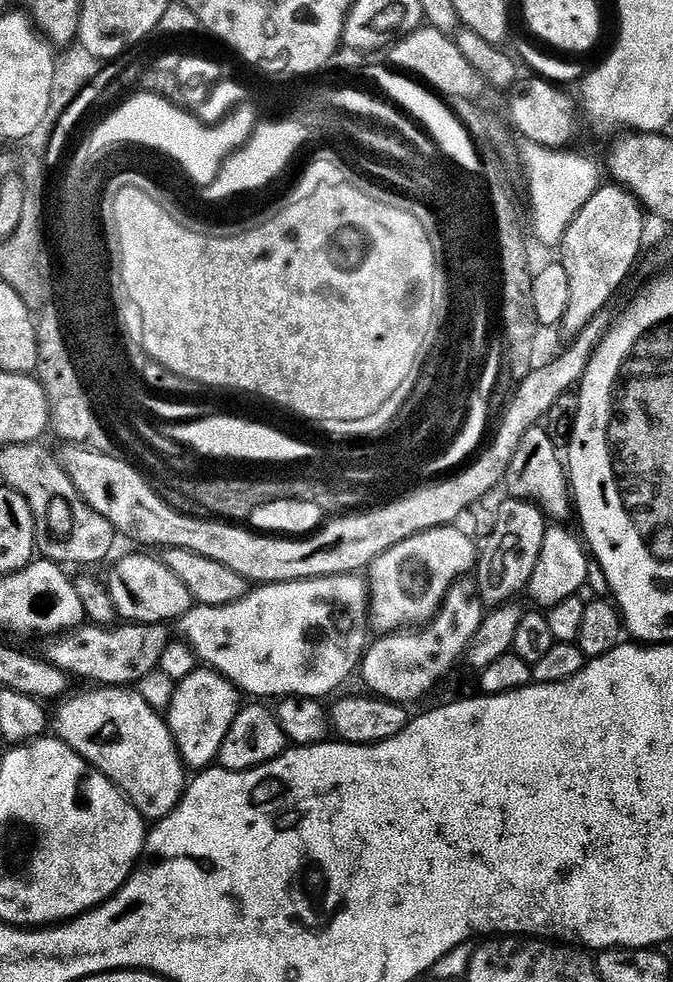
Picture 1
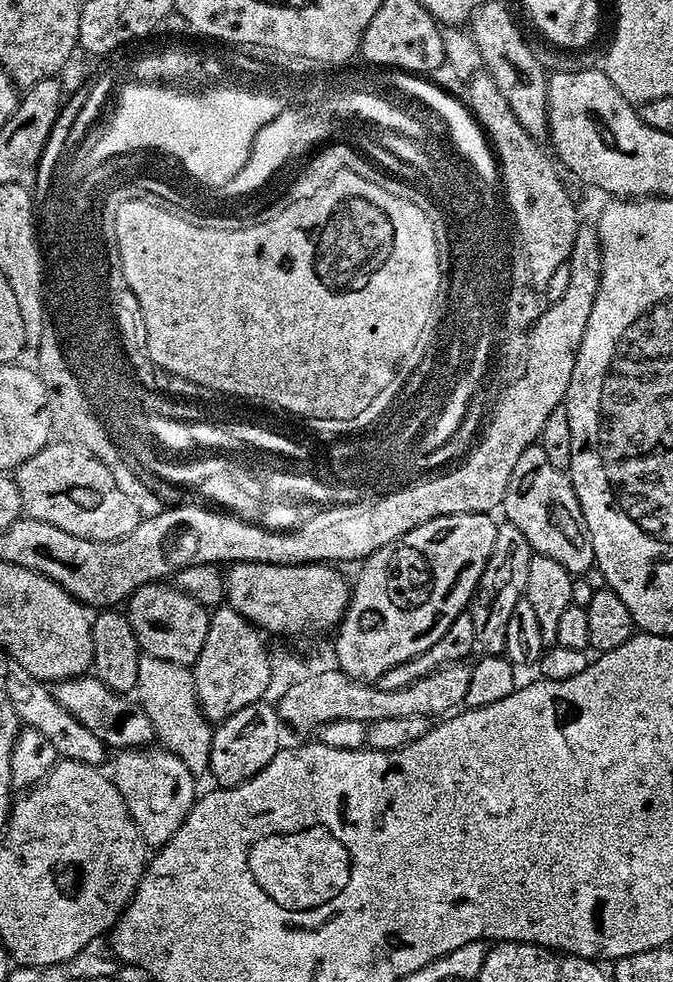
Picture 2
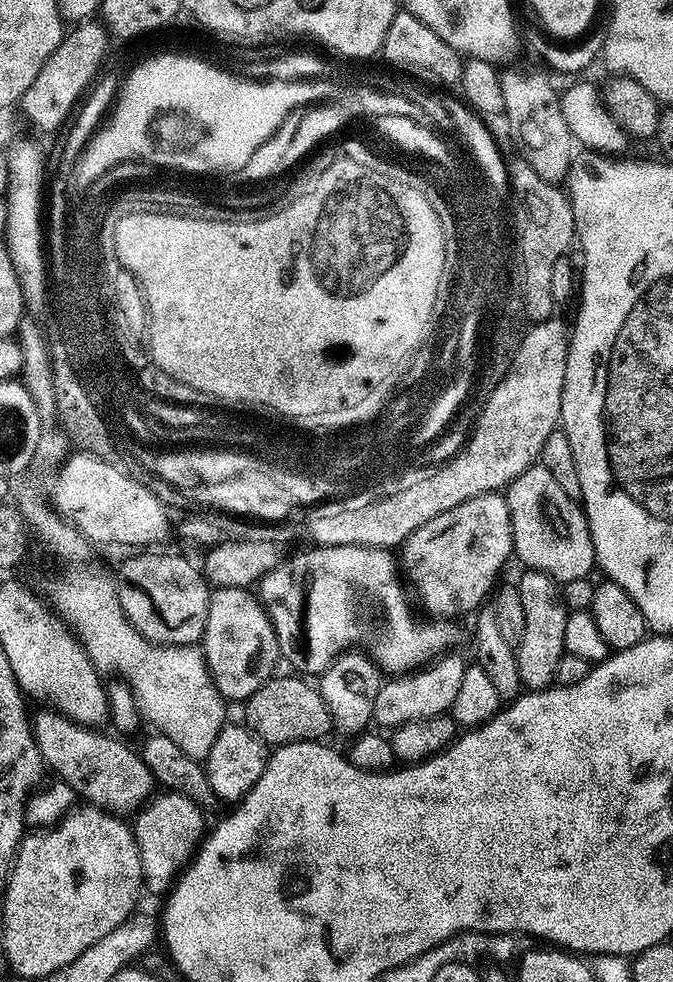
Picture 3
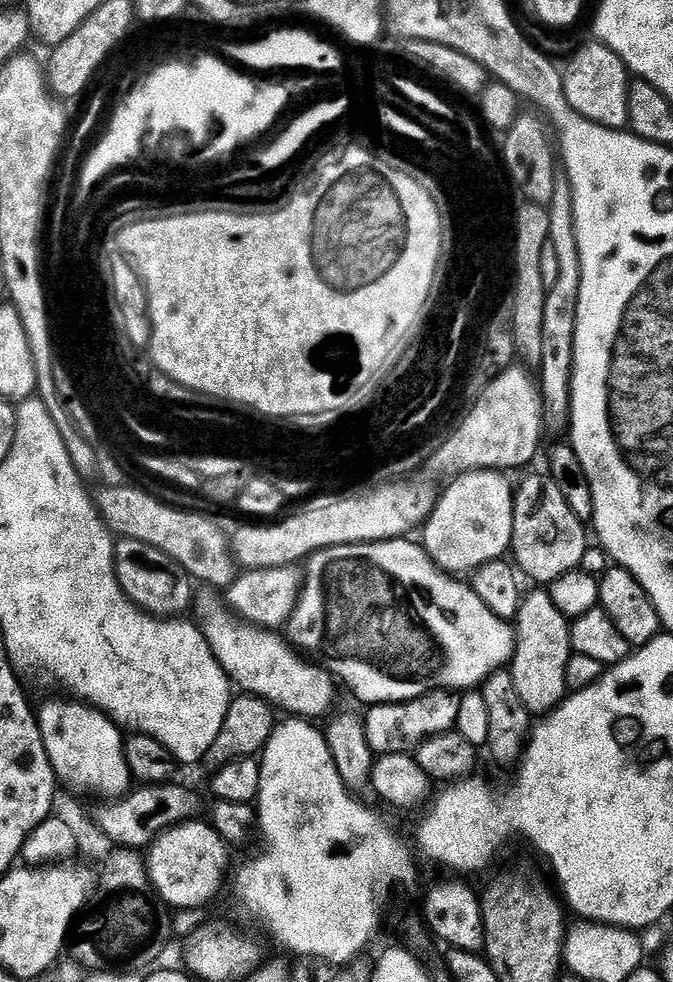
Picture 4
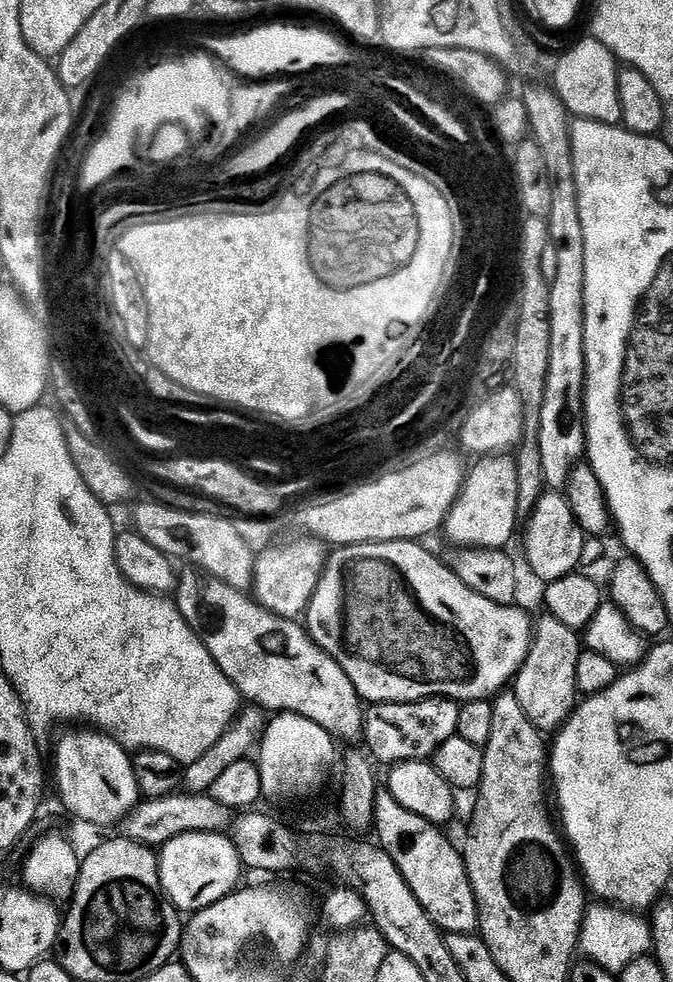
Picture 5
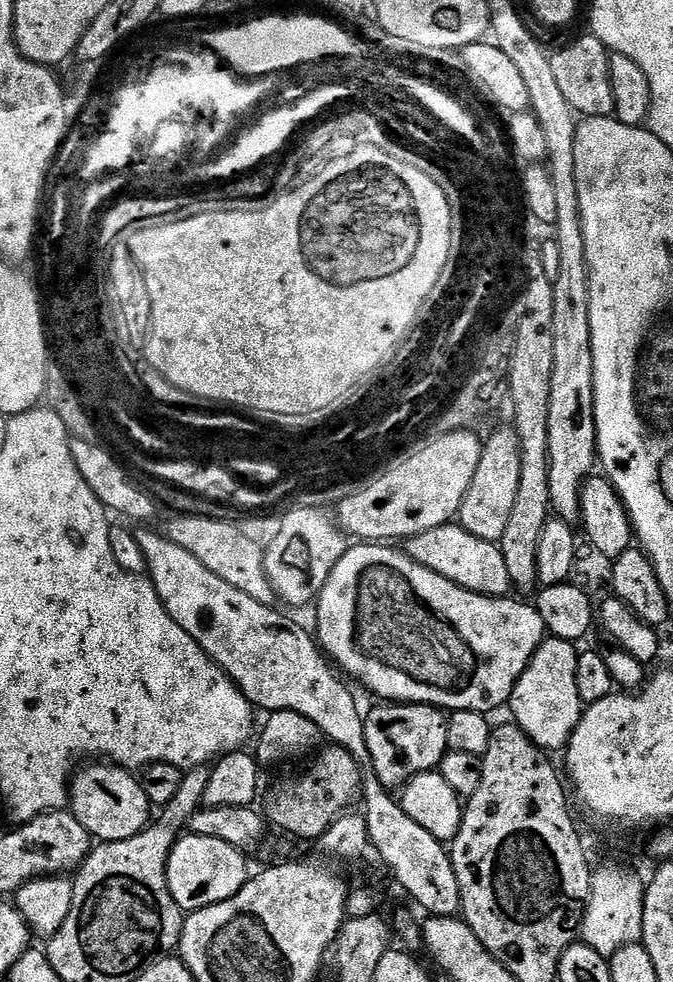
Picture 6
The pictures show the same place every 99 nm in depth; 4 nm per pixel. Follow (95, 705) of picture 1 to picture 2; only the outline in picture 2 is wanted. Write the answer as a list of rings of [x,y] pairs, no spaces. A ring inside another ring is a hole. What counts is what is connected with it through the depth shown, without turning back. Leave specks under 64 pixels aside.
[[[124,750],[116,760],[114,783],[132,821],[140,828],[144,842],[149,849],[159,850],[170,843],[178,830],[188,820],[189,814],[196,806],[197,777],[182,762],[182,758],[172,750]]]

